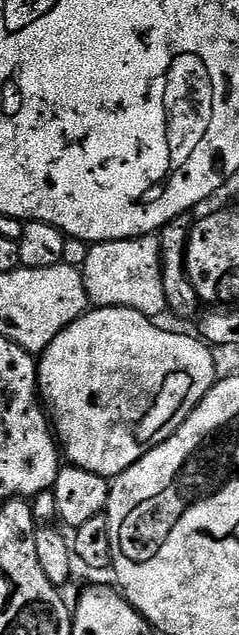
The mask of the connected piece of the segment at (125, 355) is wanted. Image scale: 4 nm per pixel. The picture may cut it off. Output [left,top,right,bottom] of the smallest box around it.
[37,308,216,479]

